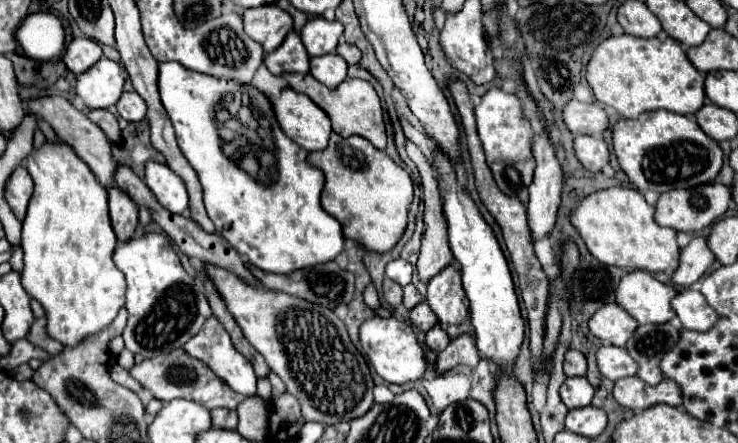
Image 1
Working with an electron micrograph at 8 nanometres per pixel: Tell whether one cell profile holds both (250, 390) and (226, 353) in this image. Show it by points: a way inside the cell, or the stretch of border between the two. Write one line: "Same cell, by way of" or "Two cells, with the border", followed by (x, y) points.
Same cell, by way of (240, 381)

